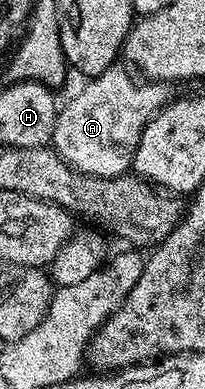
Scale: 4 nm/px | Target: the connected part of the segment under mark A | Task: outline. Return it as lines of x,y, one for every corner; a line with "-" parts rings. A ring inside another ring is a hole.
113,66
105,70
100,76
92,76
87,84
71,101
65,103
59,109
59,117
55,120
55,129
51,135
53,145
59,157
86,176
122,176
132,167
132,157
141,140
143,128
154,118
159,111
169,102
167,96
168,85
163,82
147,82
142,84
134,80
126,67

